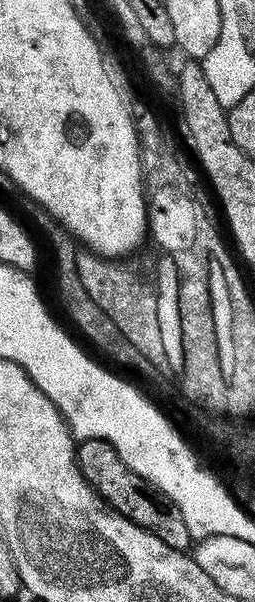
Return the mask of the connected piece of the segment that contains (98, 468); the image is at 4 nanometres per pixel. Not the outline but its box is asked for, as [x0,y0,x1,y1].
[76,437,192,551]

